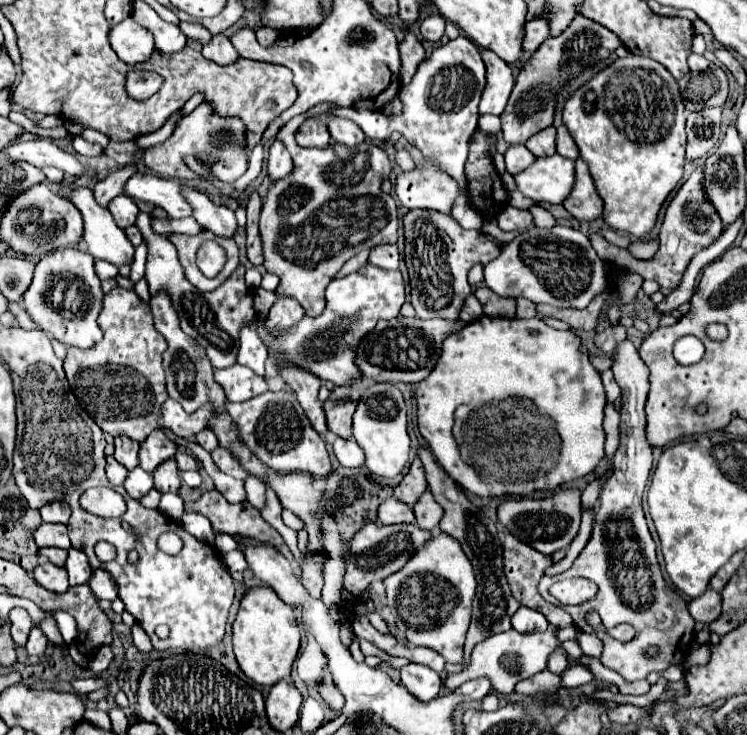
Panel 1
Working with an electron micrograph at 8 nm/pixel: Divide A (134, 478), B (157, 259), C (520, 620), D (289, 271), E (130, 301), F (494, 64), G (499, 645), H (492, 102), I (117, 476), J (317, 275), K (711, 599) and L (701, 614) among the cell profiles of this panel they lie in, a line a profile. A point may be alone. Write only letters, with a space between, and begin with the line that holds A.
A
B
C
D J
E
F H
G
I
K L

